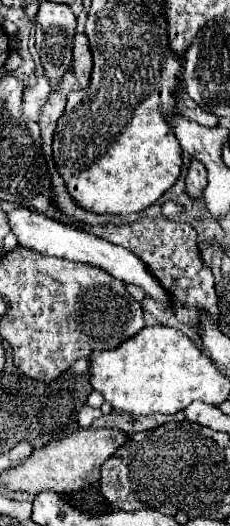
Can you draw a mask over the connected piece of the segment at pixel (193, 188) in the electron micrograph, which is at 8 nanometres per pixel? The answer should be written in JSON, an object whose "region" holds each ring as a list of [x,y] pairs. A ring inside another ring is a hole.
{"region":[[[191,160],[189,174],[185,178],[185,192],[187,192],[187,196],[191,200],[201,198],[205,186],[207,186],[207,170],[197,160]]]}

